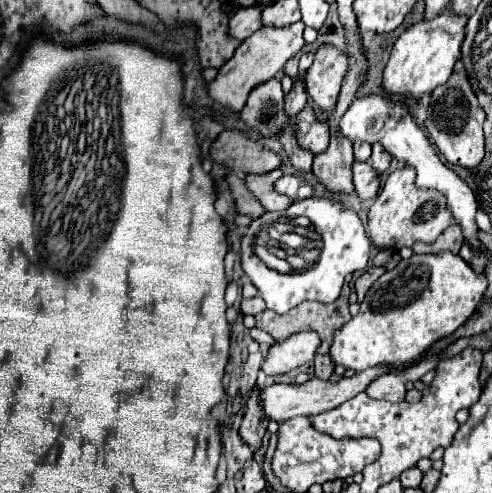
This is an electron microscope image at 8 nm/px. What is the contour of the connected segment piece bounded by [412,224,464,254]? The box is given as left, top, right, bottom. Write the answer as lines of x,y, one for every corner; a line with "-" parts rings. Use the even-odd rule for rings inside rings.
450,224
434,242
430,244
424,244
424,242
416,242
412,246
412,250
416,254
438,254
438,252
454,252
458,254
460,246
464,244
464,238
462,238
462,228
458,224

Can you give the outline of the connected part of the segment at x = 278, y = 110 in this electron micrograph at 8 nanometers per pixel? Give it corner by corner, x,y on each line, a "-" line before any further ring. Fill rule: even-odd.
272,78
260,86
256,86
250,92
250,98
240,112
240,118
246,122
246,126
258,134
258,130
264,136
276,136
280,128
286,124
284,116
284,92
278,78

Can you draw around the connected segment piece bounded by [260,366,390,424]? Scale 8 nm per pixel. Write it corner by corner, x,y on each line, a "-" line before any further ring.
376,366
376,368
368,368
368,370
362,370
350,378
342,378
340,382
332,384
328,380
320,380
320,378
312,378
304,384
272,384
268,386
266,390
262,390
260,394
260,404
264,408
264,414
268,420
276,420
276,422
286,422
294,416
318,416
322,412
328,412
328,410
334,410
338,408
342,402
354,398
356,394
364,392
368,388
370,382
374,382
376,378
380,378
382,374
390,374
386,370
386,366

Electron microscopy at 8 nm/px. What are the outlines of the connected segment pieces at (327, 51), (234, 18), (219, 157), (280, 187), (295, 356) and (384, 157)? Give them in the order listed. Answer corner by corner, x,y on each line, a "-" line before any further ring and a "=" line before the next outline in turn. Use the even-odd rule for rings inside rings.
322,44
316,50
314,64
308,68
304,84
308,96
322,112
330,112
336,106
346,70
348,56
340,48
332,44
=
262,6
238,8
238,12
230,16
230,34
238,40
244,40
256,30
260,30
262,28
260,12
262,12
=
224,130
212,144
210,154
216,162
230,170
242,170
246,174
266,174
280,168
282,158
258,140
248,138
242,130
=
282,176
274,184
274,188
276,188
276,192
286,194
292,200
304,200
314,194
314,188
310,184
306,184
300,176
=
300,332
290,336
288,340
272,346
264,358
262,370
268,376
286,374
302,364
308,364
316,356
316,348
320,346
320,338
314,332
=
372,144
372,156
370,156
368,162
370,162
370,166
372,166
378,174
382,174
384,170
388,170
390,160
392,160
392,156
384,150
382,144

